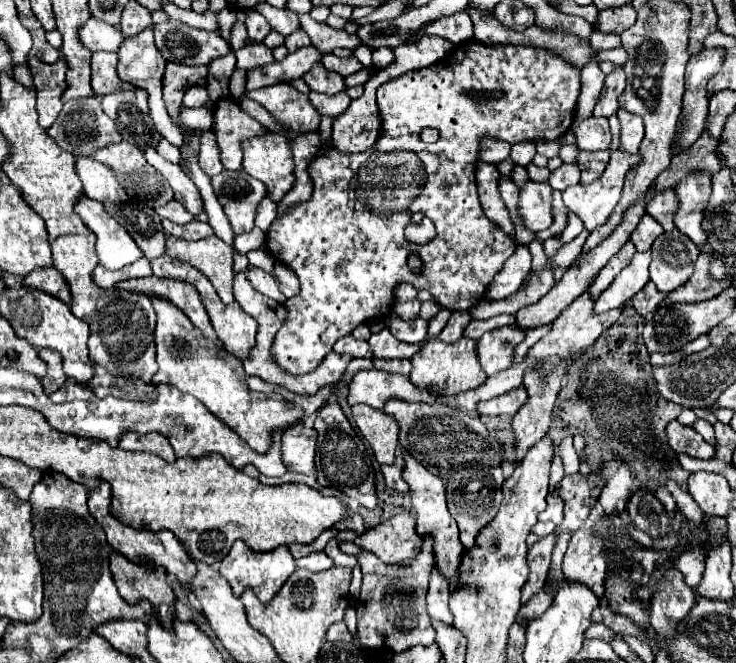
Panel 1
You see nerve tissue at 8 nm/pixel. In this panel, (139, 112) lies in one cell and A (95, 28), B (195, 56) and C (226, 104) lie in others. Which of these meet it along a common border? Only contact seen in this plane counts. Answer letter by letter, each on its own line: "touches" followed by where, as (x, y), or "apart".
A: apart
B: apart
C: apart

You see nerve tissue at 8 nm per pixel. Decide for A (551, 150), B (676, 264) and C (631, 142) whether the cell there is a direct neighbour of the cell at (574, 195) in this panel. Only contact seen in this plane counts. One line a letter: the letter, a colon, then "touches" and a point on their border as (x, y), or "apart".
A: apart
B: apart
C: touches (628, 151)

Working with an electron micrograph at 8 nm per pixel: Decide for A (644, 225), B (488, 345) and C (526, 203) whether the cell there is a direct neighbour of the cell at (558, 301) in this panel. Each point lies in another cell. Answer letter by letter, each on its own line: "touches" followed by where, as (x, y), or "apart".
A: touches (635, 226)
B: touches (518, 329)
C: apart

